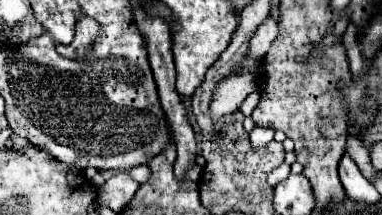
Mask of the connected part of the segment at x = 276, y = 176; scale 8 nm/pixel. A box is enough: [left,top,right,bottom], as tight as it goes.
[269,163,291,187]

